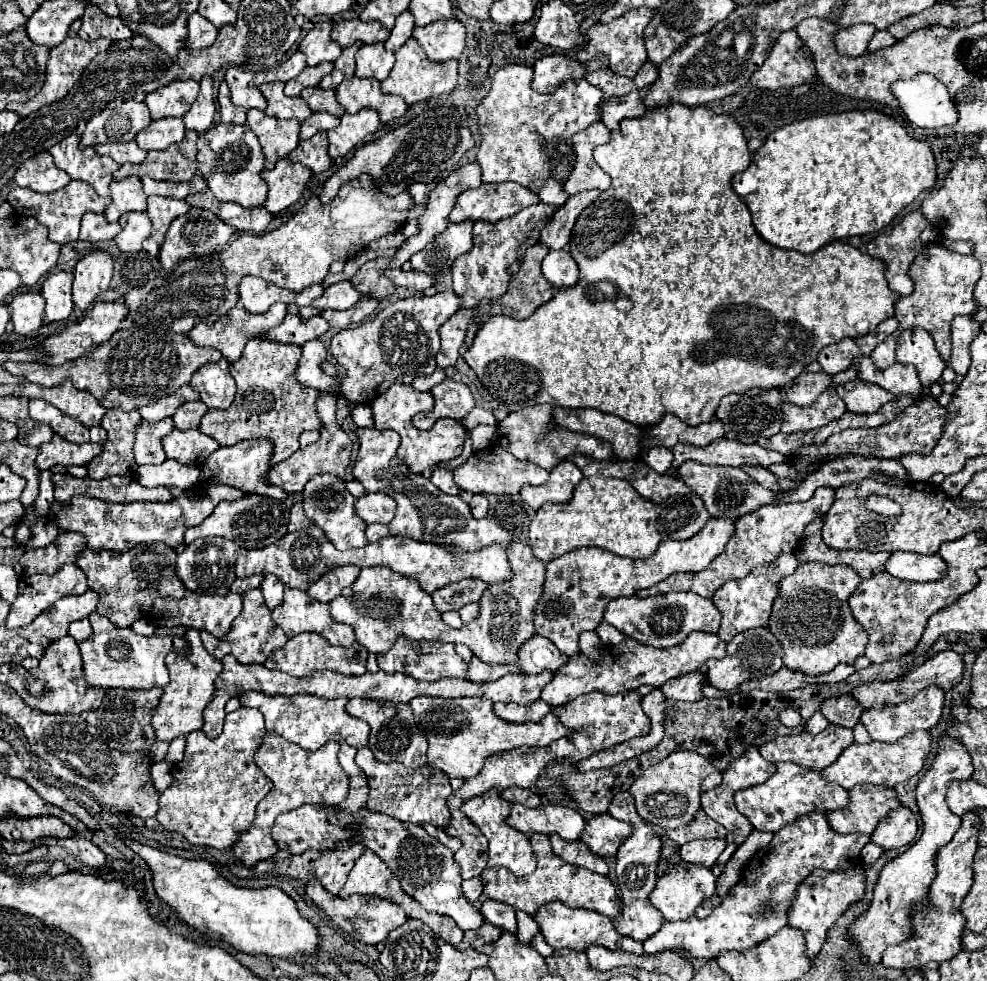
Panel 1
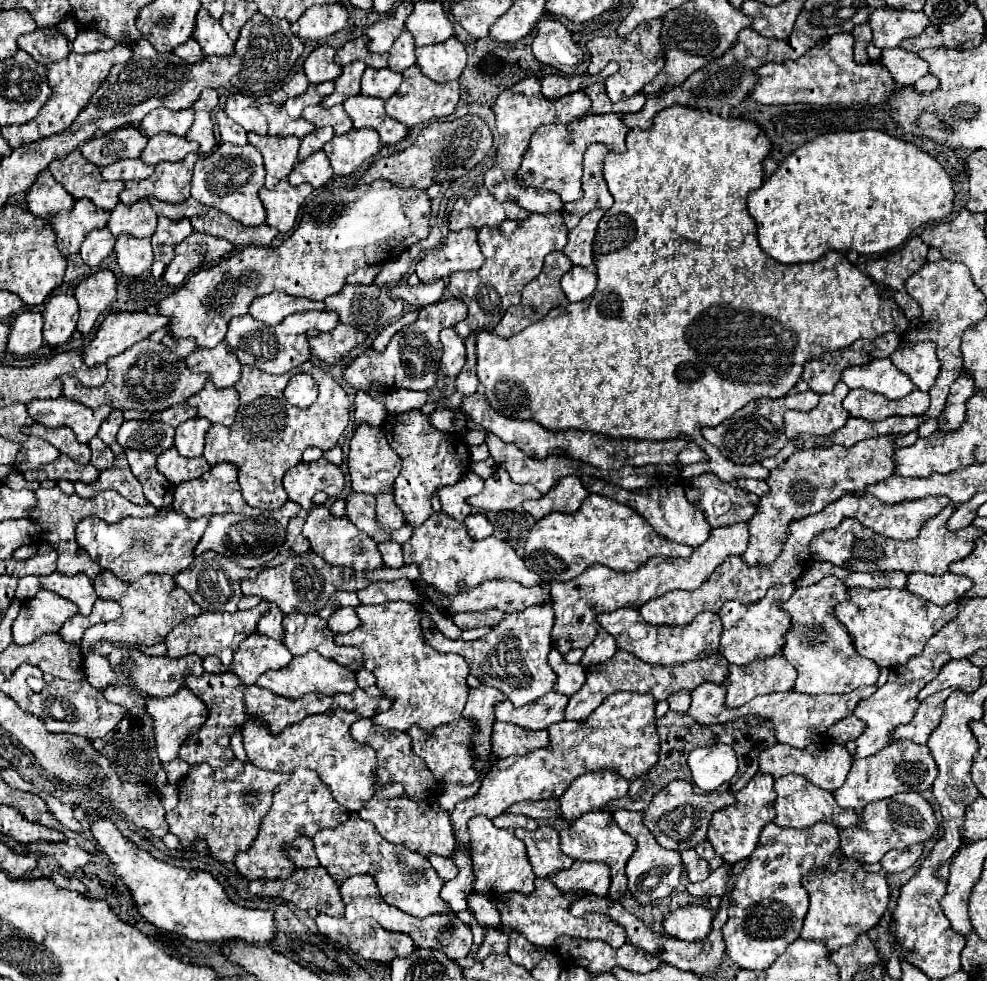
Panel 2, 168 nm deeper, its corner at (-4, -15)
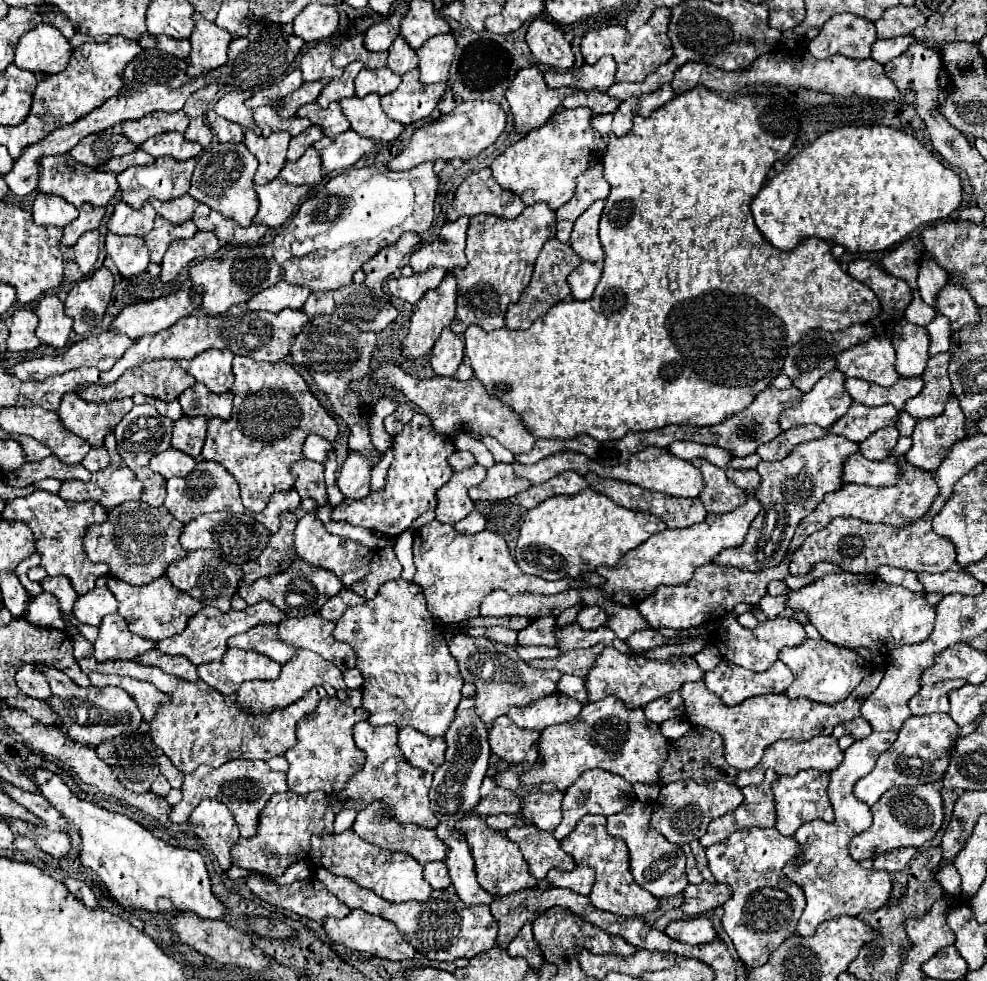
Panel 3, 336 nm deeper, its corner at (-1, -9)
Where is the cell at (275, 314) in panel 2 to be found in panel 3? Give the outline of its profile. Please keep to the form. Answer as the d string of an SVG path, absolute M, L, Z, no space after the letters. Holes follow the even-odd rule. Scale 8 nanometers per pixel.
M280 282L276 286L266 288L264 292L252 296L248 300L248 310L266 310L278 314L284 308L300 310L308 298L310 290L306 286L292 286L288 282Z

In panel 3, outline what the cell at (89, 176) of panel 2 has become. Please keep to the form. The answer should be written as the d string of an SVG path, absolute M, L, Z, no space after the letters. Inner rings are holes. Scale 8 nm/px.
M64 154L64 156L44 156L40 160L40 164L42 166L40 166L38 190L46 192L46 194L56 194L56 196L68 200L70 204L74 204L76 208L80 208L84 202L90 202L94 206L106 206L110 202L110 198L118 190L116 174L102 172L98 168L92 168L92 166L84 166L82 162L72 160L70 154Z

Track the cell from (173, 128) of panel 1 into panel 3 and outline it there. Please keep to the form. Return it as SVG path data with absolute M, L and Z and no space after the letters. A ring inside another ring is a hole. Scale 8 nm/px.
M166 132L166 134L152 136L140 148L154 158L172 156L176 160L190 160L190 158L198 156L202 150L202 146L198 142L186 140L180 132Z

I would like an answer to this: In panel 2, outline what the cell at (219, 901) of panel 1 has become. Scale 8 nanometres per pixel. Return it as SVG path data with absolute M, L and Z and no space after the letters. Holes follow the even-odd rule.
M91 812L87 818L91 822L89 830L93 838L99 842L103 854L113 866L113 876L121 878L133 896L135 908L153 926L173 934L183 934L197 942L223 944L223 940L251 940L251 944L269 944L273 940L275 918L271 910L241 908L227 898L223 886L209 872L187 872L185 868L165 864L153 858L147 850L135 846L109 818L99 812Z

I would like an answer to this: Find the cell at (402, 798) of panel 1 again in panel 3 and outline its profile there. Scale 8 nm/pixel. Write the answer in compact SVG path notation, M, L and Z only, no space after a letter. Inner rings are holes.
M370 802L364 810L358 812L356 822L354 822L354 832L364 838L366 842L372 842L380 848L386 850L398 850L398 852L406 852L410 856L414 856L420 864L426 862L436 862L436 860L444 860L448 854L446 844L436 836L434 830L424 830L422 826L400 826L400 822L396 822L396 818L388 818L388 814L382 814L384 804L382 802Z

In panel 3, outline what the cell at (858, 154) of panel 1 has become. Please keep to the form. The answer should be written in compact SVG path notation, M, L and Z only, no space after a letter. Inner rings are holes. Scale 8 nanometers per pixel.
M844 126L818 136L782 172L778 172L752 198L750 210L760 234L778 250L790 252L806 238L822 238L852 252L880 252L922 224L946 218L960 206L962 184L954 170L946 168L914 136L888 126Z

